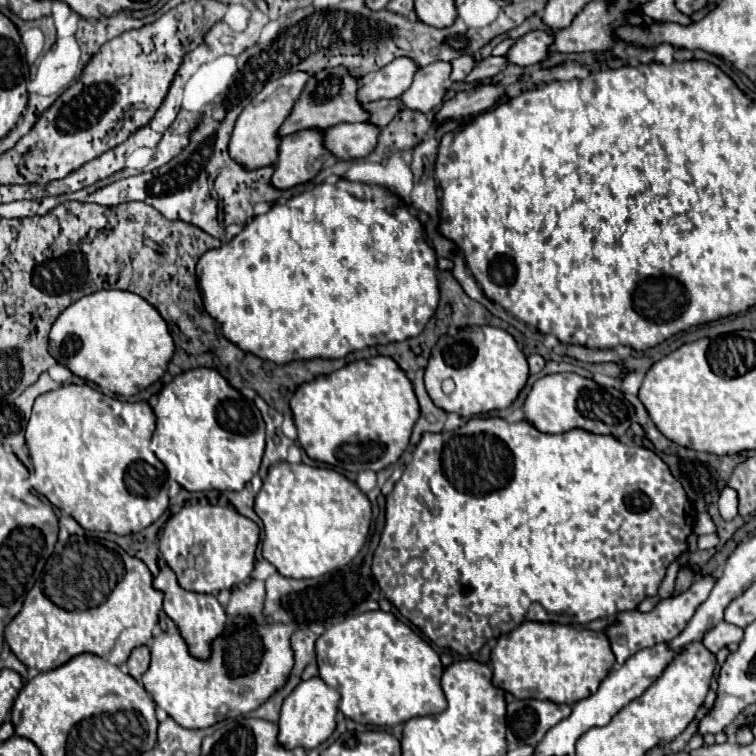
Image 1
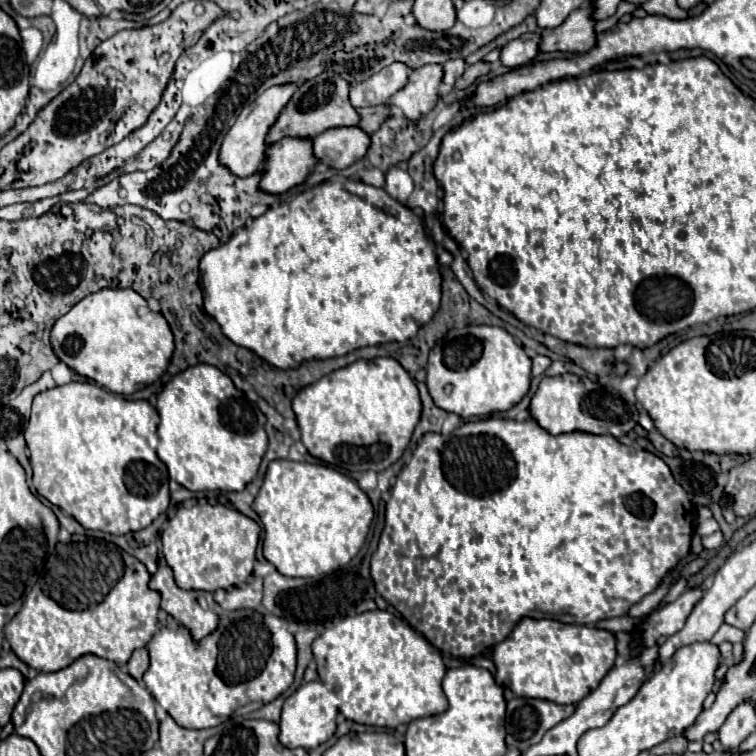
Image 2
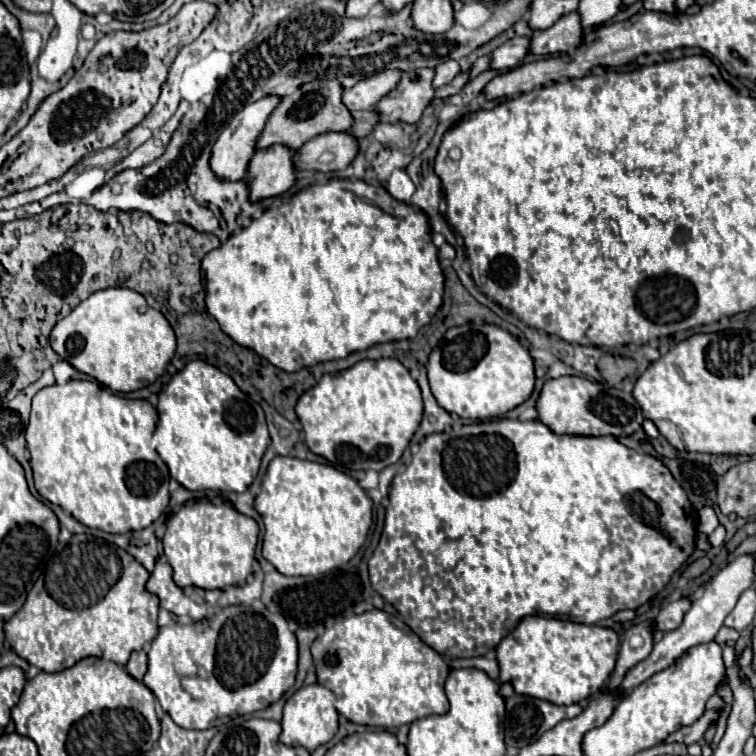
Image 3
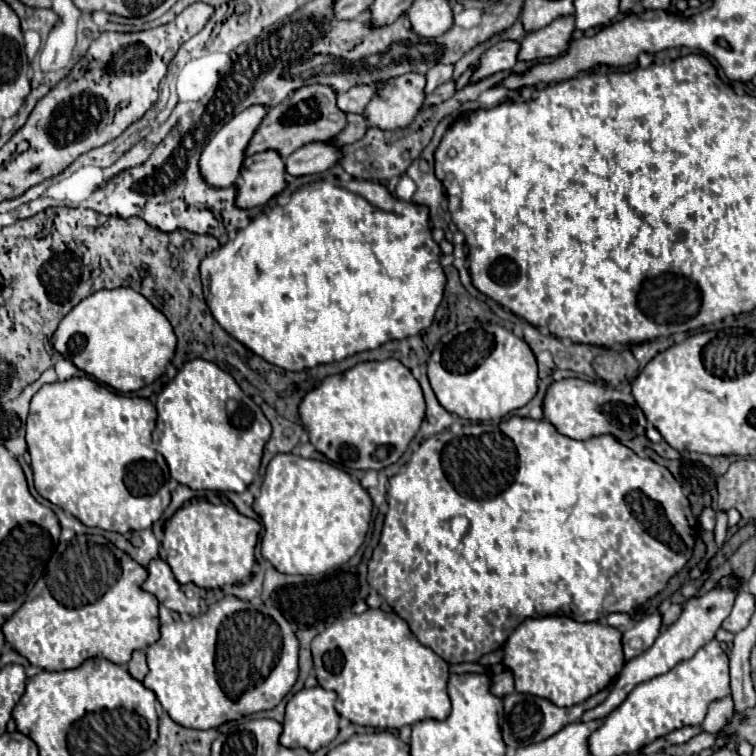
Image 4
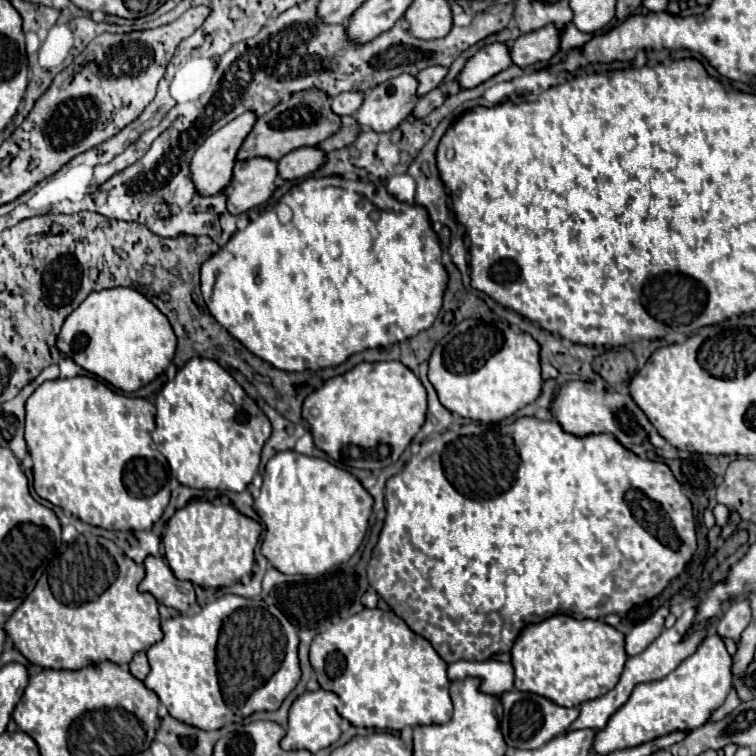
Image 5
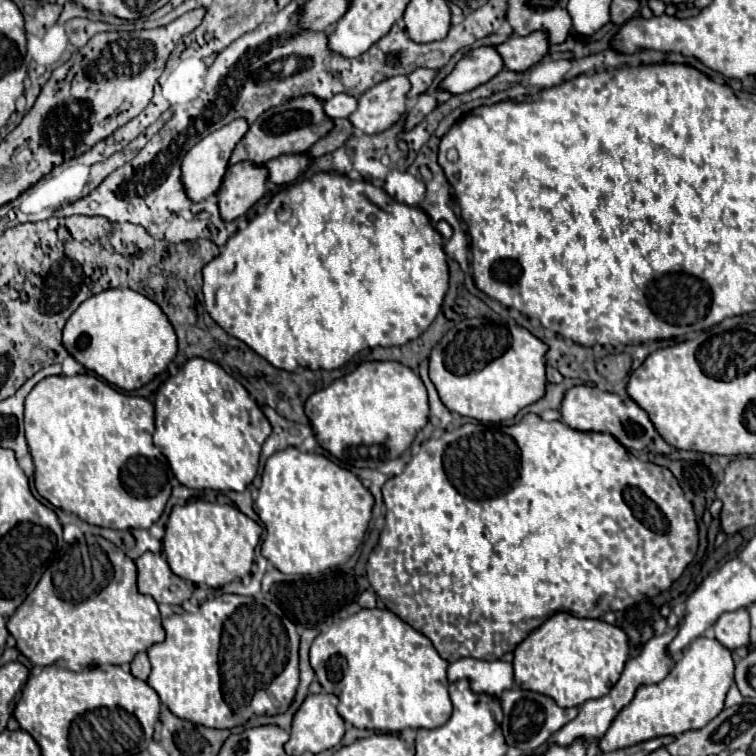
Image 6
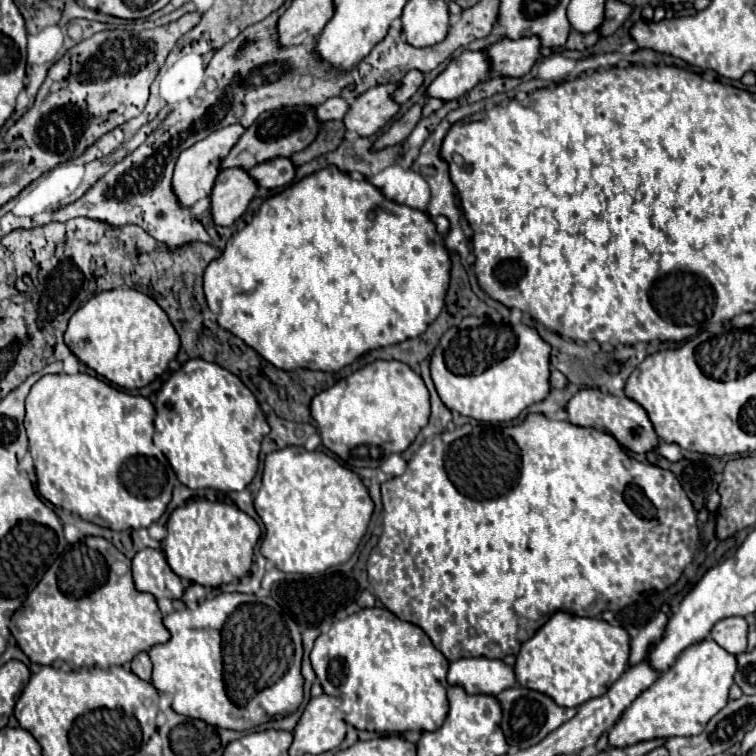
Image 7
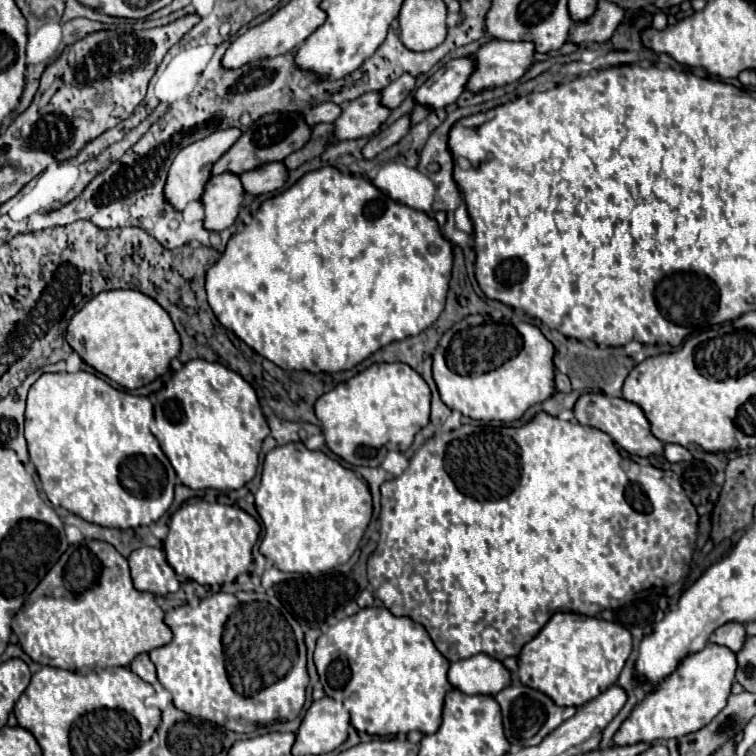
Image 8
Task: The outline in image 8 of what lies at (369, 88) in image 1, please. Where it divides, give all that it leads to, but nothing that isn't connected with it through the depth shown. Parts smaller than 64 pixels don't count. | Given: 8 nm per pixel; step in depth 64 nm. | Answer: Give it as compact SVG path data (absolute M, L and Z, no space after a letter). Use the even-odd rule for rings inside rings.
M324 102L324 104L316 106L316 108L312 108L310 112L306 112L306 114L304 114L304 122L306 122L308 126L322 124L322 122L332 124L332 122L340 116L340 112L342 112L340 106L336 106L336 104L332 104L332 102Z

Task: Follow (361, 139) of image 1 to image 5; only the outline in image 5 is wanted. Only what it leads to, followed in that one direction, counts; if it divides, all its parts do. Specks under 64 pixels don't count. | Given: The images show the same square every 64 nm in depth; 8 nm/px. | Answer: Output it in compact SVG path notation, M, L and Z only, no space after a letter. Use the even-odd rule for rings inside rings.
M298 148L296 152L290 152L288 156L282 156L278 160L278 176L284 180L298 180L314 170L318 170L326 162L326 154L318 148Z

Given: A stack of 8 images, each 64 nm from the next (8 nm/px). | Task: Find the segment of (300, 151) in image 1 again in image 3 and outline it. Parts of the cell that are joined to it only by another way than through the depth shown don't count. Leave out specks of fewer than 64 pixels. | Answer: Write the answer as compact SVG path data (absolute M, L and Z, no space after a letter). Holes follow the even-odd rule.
M286 146L256 150L248 164L248 200L260 202L284 194L294 180L292 152Z

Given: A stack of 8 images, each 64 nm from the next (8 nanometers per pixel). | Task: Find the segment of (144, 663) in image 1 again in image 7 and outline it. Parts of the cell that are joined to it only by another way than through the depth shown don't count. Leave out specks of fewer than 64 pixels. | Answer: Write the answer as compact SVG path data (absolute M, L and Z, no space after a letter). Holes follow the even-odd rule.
M140 652L140 654L132 660L132 672L134 672L138 678L146 680L146 682L152 680L152 662L150 662L150 658L148 658L146 652Z

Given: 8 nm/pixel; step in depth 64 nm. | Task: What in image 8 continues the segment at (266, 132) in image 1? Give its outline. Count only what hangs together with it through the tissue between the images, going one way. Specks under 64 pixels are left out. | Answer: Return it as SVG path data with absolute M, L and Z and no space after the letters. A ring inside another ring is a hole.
M238 128L218 130L218 132L214 132L214 134L206 136L206 138L202 138L202 140L198 140L198 142L190 144L190 146L182 148L182 150L176 154L176 158L174 158L174 162L172 162L170 170L168 170L168 178L166 178L166 184L164 184L164 200L166 200L174 210L178 210L178 212L182 212L188 202L200 200L200 196L202 196L202 192L204 192L204 184L206 184L208 178L210 178L212 164L240 138L240 134L242 134L242 132L240 132Z

